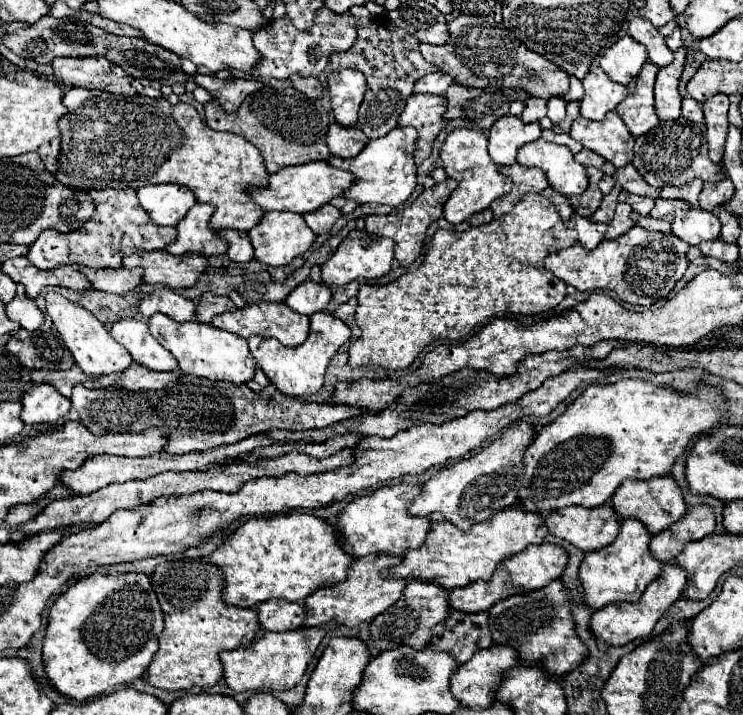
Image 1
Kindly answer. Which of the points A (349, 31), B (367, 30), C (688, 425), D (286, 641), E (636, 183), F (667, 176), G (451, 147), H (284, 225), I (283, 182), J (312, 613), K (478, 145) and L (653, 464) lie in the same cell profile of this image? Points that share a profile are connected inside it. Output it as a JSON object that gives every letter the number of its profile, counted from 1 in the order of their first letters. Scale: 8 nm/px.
{"A":1,"B":2,"C":3,"D":4,"E":5,"F":6,"G":7,"H":8,"I":9,"J":10,"K":7,"L":3}

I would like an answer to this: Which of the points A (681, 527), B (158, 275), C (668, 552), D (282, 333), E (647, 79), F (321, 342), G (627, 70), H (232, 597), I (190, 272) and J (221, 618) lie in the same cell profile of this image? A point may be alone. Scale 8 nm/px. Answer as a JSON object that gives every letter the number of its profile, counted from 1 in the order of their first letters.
{"A":1,"B":2,"C":1,"D":3,"E":4,"F":5,"G":6,"H":7,"I":2,"J":8}

